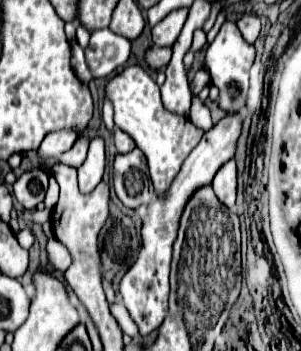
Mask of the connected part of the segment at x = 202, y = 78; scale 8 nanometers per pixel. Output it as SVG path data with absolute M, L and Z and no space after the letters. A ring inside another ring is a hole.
M206 69L196 71L196 75L194 75L194 77L192 77L192 81L190 81L192 95L198 95L198 93L202 91L202 87L204 87L208 81L210 81L210 75L208 75L208 71L206 71Z

